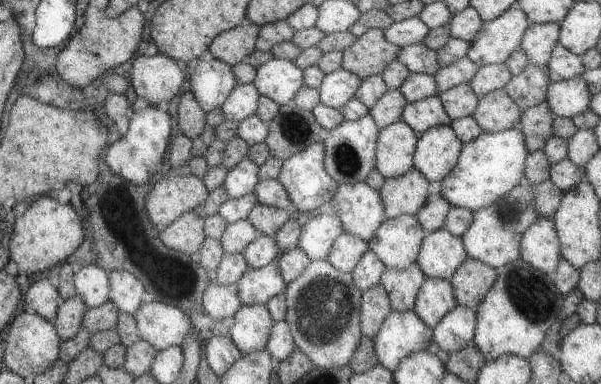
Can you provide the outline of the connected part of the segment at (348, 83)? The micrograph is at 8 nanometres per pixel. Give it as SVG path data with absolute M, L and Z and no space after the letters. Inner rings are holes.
M342 68L335 69L325 74L317 87L319 102L334 109L341 109L346 101L354 98L360 82L357 75Z

